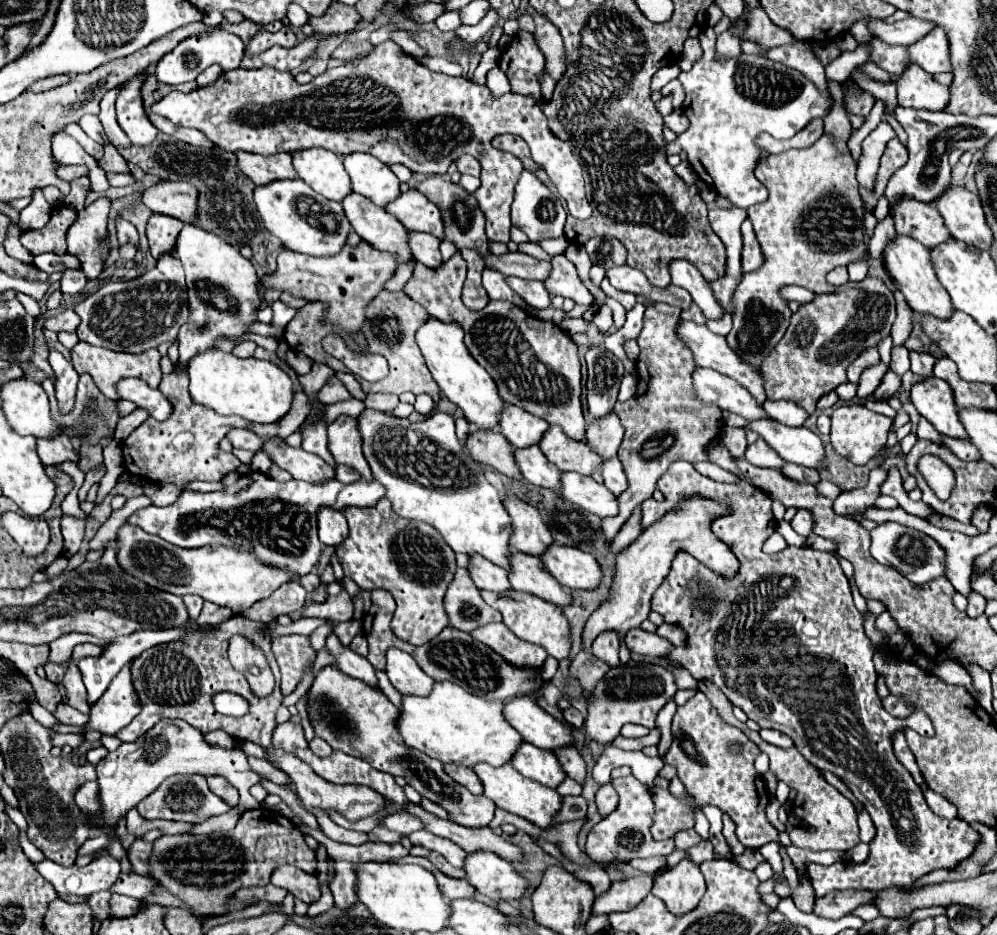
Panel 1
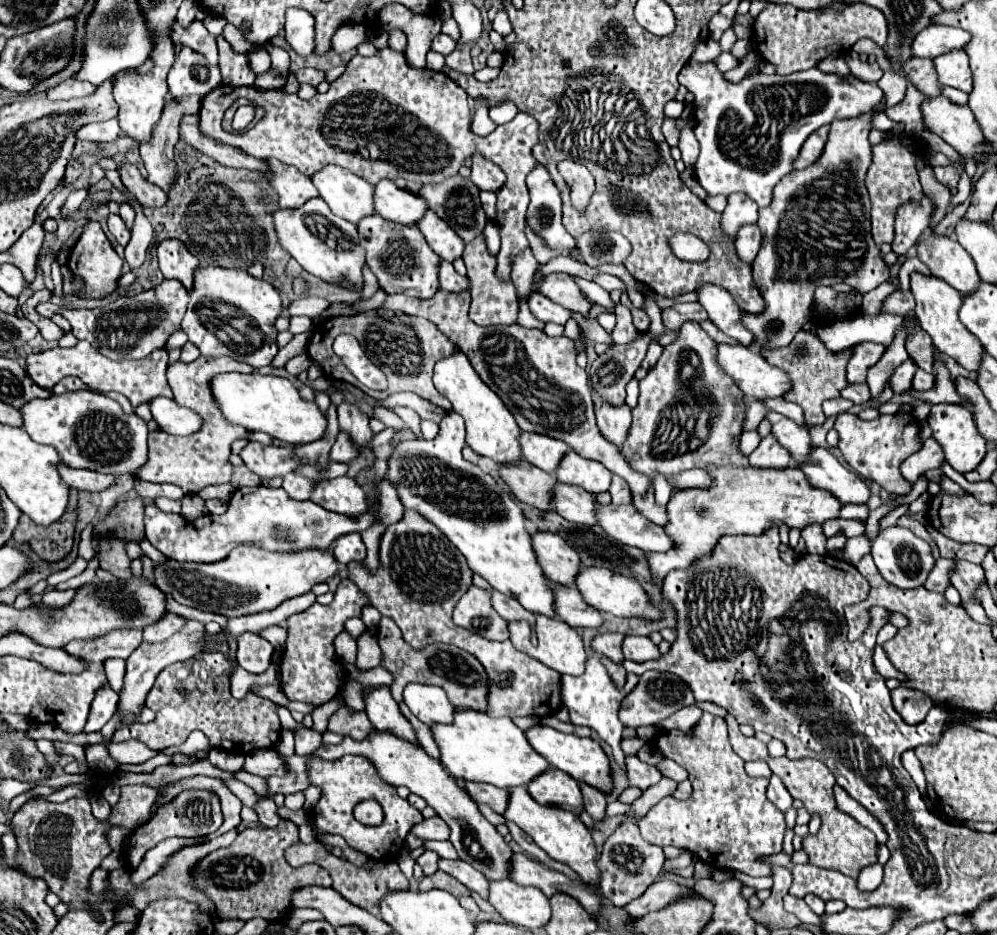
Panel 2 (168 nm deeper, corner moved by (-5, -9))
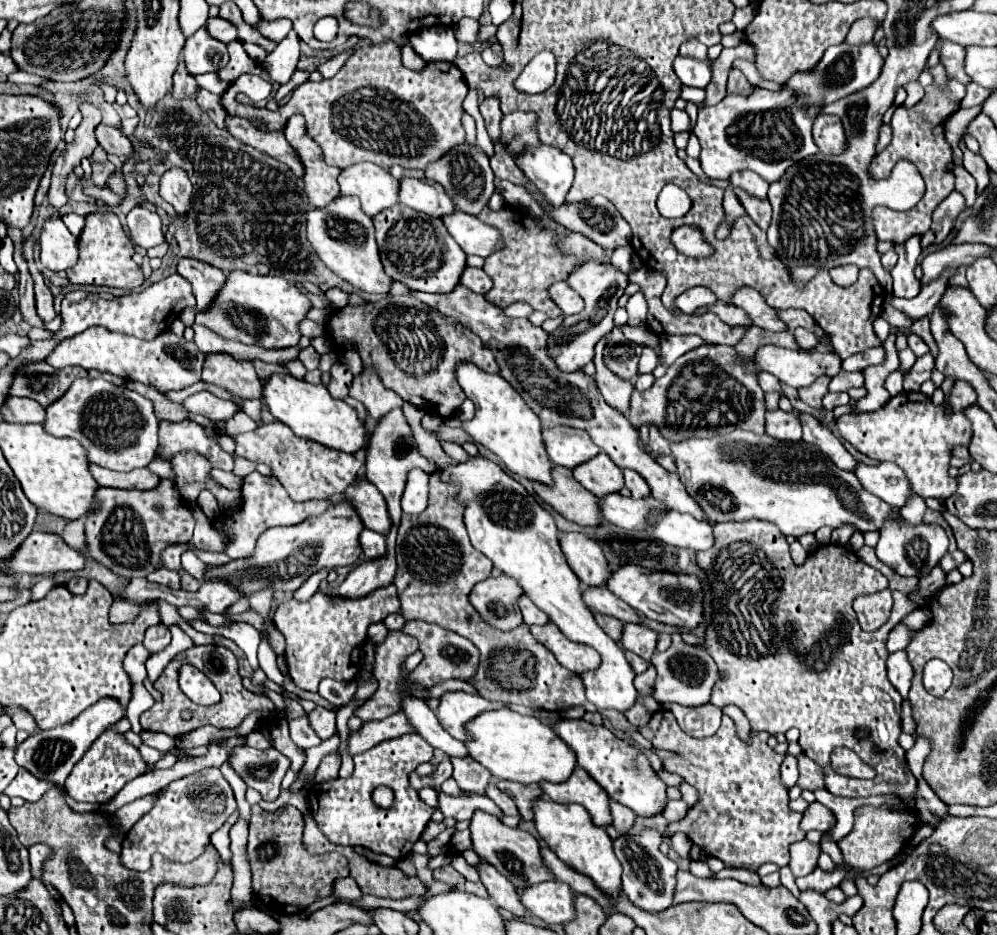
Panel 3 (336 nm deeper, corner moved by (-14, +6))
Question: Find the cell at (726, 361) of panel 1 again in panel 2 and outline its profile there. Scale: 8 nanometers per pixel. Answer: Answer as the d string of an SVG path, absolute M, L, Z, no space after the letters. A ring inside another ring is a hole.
M717 345L717 363L727 375L735 379L735 383L741 387L741 391L747 397L771 399L771 397L781 397L787 391L791 391L791 379L785 371L781 371L779 367L773 367L759 353L753 353L751 349L743 345Z

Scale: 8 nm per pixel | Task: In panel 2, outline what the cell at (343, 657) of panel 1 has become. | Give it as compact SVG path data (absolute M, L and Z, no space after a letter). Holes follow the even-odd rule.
M377 687L375 691L365 695L365 713L369 715L375 729L393 731L393 735L401 735L401 739L417 741L411 723L399 711L399 705L389 693L389 687Z

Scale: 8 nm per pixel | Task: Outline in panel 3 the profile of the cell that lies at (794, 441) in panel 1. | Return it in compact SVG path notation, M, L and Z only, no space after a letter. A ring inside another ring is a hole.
M858 462L854 474L860 480L864 490L878 496L880 500L884 500L890 506L900 508L906 502L906 498L912 494L910 482L906 480L902 468L898 468L892 462L882 462L876 466Z

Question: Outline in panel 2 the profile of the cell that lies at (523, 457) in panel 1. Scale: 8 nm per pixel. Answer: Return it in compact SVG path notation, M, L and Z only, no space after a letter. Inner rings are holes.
M557 483L555 489L557 491L553 495L553 507L561 517L573 523L597 525L597 517L595 517L597 503L593 495L589 495L581 487L563 485L563 483Z

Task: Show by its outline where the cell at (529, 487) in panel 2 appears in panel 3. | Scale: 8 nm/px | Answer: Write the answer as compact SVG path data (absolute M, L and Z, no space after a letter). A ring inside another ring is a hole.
M554 466L552 468L552 486L532 482L534 492L548 502L556 512L560 512L564 518L578 522L582 526L594 526L600 520L598 510L598 498L592 492L586 492L582 484L578 484L572 476L570 468Z

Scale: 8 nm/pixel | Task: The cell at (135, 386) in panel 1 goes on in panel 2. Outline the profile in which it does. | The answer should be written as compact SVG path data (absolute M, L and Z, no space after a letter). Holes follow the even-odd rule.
M157 397L149 405L153 419L169 435L193 435L201 429L201 417L189 407L181 407L165 397Z

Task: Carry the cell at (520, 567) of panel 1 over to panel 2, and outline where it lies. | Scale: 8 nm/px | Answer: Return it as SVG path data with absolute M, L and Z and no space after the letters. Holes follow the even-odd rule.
M551 583L555 593L555 611L561 621L565 621L571 627L601 627L605 617L601 611L589 607L583 599L577 587L563 587Z

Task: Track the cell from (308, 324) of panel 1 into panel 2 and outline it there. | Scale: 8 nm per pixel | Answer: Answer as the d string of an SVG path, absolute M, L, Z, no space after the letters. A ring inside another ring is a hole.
M377 311L359 313L355 317L335 317L335 319L321 321L311 333L311 341L309 341L309 347L307 347L309 357L321 365L327 379L345 381L345 383L351 383L351 385L355 385L363 391L363 385L353 379L351 371L341 363L341 359L331 349L335 337L339 333L353 335L359 341L359 345L363 347L365 355L385 373L385 377L389 381L389 387L385 391L369 391L371 397L387 399L393 393L411 391L411 393L417 393L421 399L427 399L433 405L437 405L445 411L451 409L449 399L445 399L443 395L437 393L437 389L433 387L431 377L433 377L435 363L443 357L453 355L457 351L457 347L433 323L429 323L425 319L409 317L409 315L381 315Z

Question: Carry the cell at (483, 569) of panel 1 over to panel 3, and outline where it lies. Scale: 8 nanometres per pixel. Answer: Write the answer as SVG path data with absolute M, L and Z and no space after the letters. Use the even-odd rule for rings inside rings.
M522 594L522 596L518 598L518 606L520 606L520 612L522 612L522 616L524 616L524 624L546 624L546 622L550 620L542 610L538 610L538 608L530 602L530 598L528 598L526 594Z

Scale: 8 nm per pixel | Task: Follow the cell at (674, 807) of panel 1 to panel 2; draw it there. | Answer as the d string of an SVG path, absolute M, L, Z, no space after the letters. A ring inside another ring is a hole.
M705 713L691 737L681 731L659 731L653 747L659 749L663 757L673 759L689 771L693 793L687 801L670 796L671 800L662 799L653 806L637 823L641 835L659 847L673 845L691 851L713 869L731 869L751 877L769 877L771 865L761 863L761 859L783 849L785 817L765 797L769 779L753 779L745 773L745 761L731 749L725 721Z

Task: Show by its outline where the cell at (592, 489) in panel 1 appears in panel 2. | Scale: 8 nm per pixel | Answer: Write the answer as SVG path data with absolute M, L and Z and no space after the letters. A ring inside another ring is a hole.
M597 505L597 519L607 535L623 545L631 545L649 553L665 553L669 547L673 547L673 541L665 529L649 523L649 519L645 519L633 505Z

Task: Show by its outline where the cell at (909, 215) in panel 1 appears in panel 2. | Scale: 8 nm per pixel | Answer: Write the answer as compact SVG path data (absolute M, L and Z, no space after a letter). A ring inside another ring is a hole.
M923 231L917 243L917 257L931 269L933 275L955 287L963 297L973 295L981 285L975 263L969 253L947 235Z

